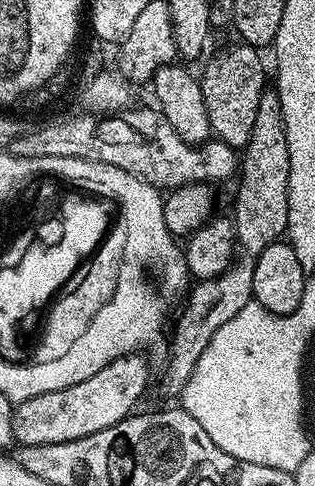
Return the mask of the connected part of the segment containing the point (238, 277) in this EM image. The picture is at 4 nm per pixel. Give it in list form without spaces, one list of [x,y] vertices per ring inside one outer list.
[[[264,90],[257,105],[253,133],[241,151],[241,178],[238,183],[239,192],[235,195],[233,214],[237,258],[225,273],[212,279],[200,279],[194,284],[196,287],[192,289],[175,323],[175,332],[169,335],[171,356],[163,371],[163,391],[167,395],[178,396],[182,392],[193,373],[193,365],[197,365],[205,345],[209,345],[213,339],[213,333],[217,333],[225,321],[237,317],[237,313],[241,313],[241,309],[252,302],[255,259],[269,245],[280,242],[286,236],[289,221],[289,141],[285,137],[285,121],[278,90]]]

